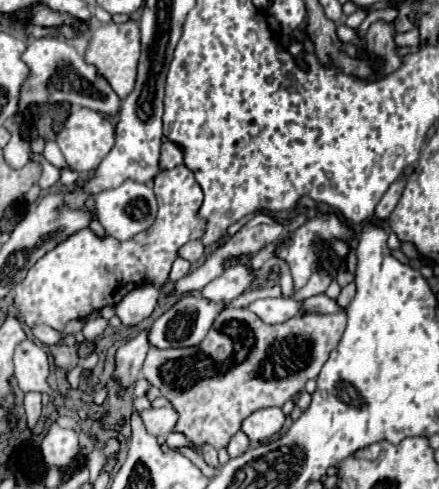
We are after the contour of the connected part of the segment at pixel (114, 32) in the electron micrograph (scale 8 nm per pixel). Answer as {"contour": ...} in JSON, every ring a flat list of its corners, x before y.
{"contour":[[134,21,128,23,106,23,90,33,90,43,86,49,86,61,98,69,98,75,108,81,120,99,128,97,136,81,136,65,140,57,140,29]]}

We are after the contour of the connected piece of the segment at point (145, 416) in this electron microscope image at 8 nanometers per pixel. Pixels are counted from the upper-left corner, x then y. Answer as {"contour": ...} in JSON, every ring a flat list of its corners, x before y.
{"contour":[[164,407,164,409,146,409,138,413,140,419,144,421,144,427,148,433,156,435,156,437,164,437,172,431,174,423,176,423,176,411,172,407]]}

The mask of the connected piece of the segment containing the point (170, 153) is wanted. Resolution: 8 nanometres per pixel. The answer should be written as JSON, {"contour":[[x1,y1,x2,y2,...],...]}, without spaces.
{"contour":[[174,141,162,143,162,155,160,155,160,167,162,169,174,169,176,165,184,163,184,149]]}

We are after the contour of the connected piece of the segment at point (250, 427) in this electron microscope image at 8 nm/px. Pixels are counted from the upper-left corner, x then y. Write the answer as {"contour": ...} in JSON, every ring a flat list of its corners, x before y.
{"contour":[[266,407,258,409,242,421,242,431,248,435,252,443,260,443,262,439,272,437,284,425,284,413,280,407]]}

